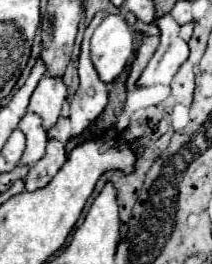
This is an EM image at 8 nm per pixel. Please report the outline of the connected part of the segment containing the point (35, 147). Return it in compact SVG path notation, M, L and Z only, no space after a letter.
M25 113L23 119L19 121L19 129L27 137L27 147L23 151L23 157L19 165L33 165L45 155L45 143L47 143L47 133L41 127L41 119L35 113Z

